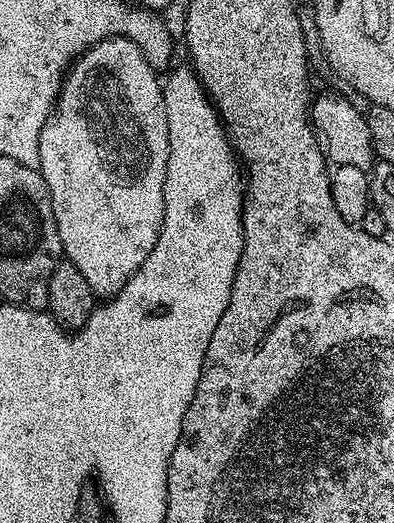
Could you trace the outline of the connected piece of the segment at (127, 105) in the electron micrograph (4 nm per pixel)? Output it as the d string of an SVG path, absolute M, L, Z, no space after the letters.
M117 36L105 38L102 42L97 42L94 46L91 46L90 49L82 51L74 59L70 69L66 72L65 78L62 79L62 91L58 93L58 100L55 102L48 119L54 125L54 134L52 132L42 132L36 138L36 142L38 142L36 166L39 170L46 166L46 173L43 174L44 180L50 178L50 183L47 184L48 192L54 190L54 194L50 197L50 203L52 204L52 212L58 217L56 226L62 226L62 235L60 236L62 252L65 254L67 262L76 264L76 268L80 268L80 276L84 276L84 280L88 280L91 290L98 296L117 294L122 289L123 284L141 268L144 260L148 260L148 256L158 239L158 218L168 214L167 199L161 194L161 189L164 188L166 169L150 170L150 174L146 174L146 162L142 162L142 158L146 158L146 150L150 150L150 158L154 158L154 154L159 154L159 152L169 152L169 128L166 124L159 124L151 130L142 128L142 126L146 126L146 110L154 110L154 106L165 111L168 102L164 97L163 83L154 67L144 56L142 49L127 38Z

